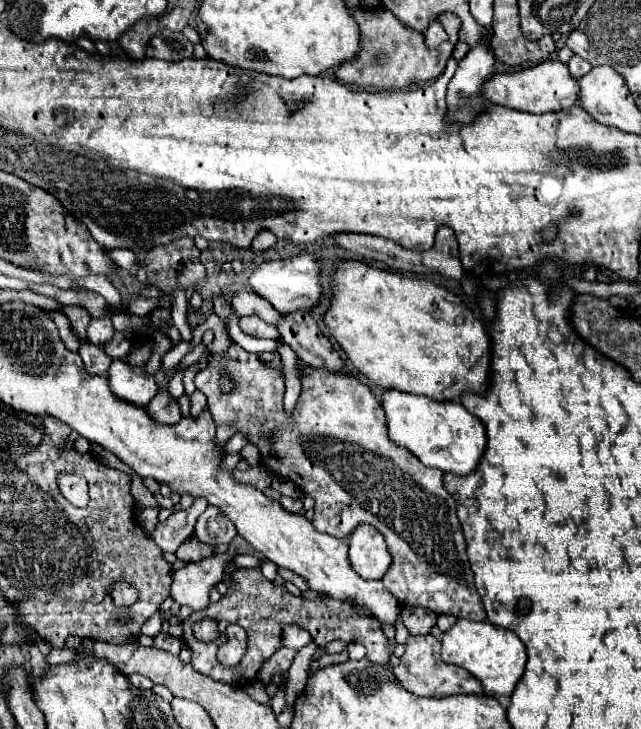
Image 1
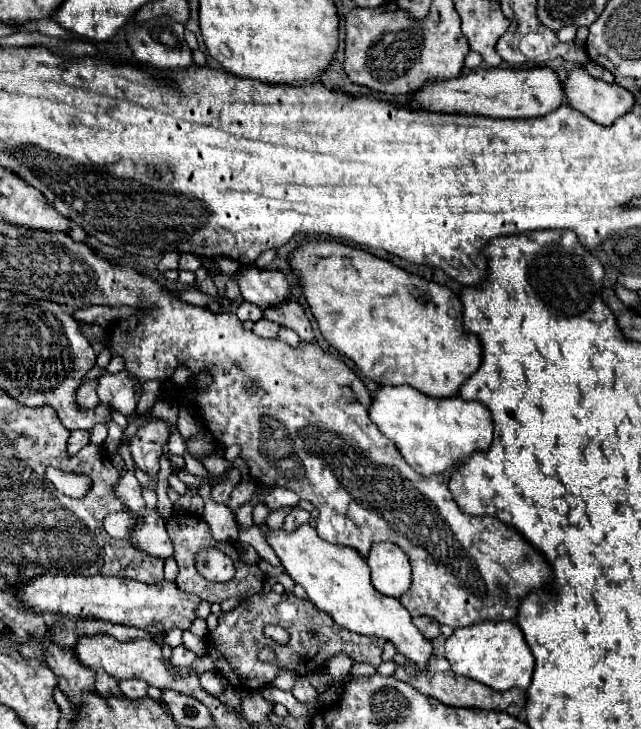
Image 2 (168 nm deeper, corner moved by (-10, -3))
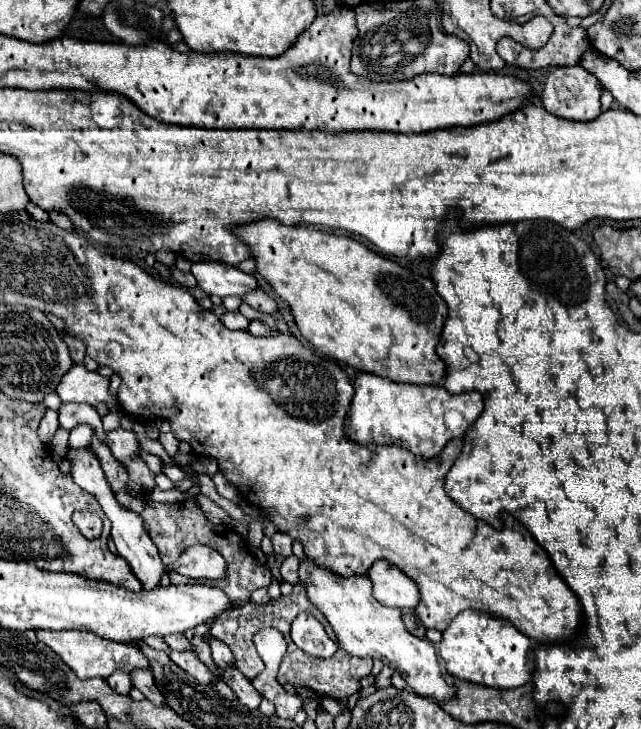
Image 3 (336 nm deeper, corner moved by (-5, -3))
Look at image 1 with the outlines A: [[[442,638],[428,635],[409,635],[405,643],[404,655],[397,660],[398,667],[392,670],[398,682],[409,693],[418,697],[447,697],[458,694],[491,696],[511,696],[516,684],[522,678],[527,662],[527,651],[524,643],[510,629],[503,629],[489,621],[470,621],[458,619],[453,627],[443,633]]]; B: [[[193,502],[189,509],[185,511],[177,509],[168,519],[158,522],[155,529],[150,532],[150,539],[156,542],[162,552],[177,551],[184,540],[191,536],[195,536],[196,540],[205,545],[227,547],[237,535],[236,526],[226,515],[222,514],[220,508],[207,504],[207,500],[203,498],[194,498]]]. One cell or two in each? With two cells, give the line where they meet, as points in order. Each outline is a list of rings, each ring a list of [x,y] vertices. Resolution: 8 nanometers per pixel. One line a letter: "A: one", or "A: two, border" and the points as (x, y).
A: two, border (440, 639), (440, 659), (445, 663), (455, 664), (469, 671), (479, 681), (485, 693)
B: two, border (208, 504), (195, 520), (193, 535)

